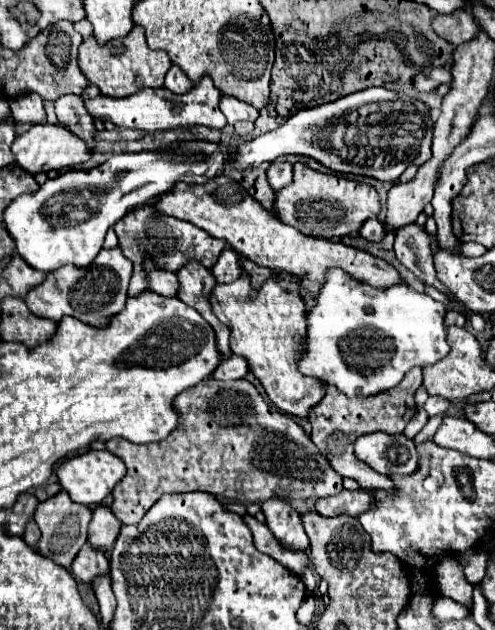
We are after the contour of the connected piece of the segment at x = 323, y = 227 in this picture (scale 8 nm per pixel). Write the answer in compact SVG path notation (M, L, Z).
M294 164L294 180L286 188L276 192L274 208L278 218L296 230L316 236L316 238L342 238L348 234L358 234L368 218L378 216L380 198L374 186L356 180L340 178L334 174L324 174L312 170L308 164Z

